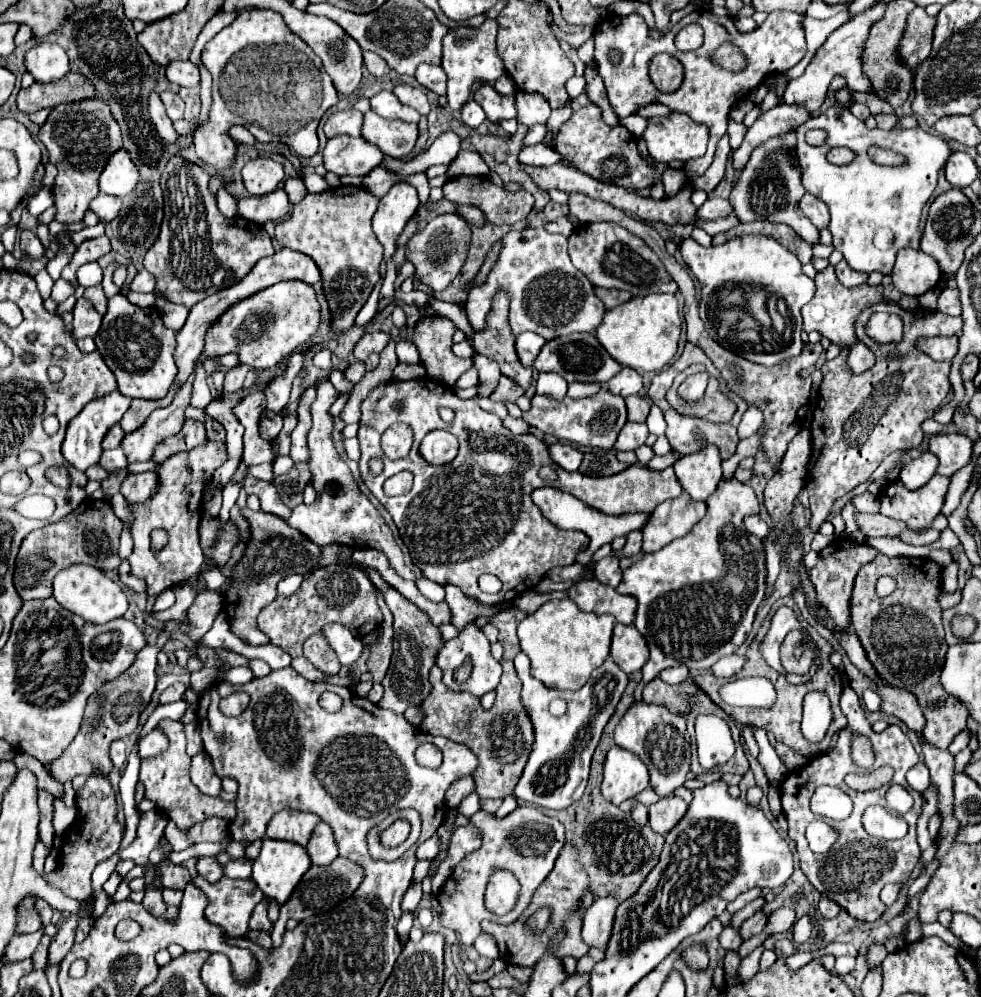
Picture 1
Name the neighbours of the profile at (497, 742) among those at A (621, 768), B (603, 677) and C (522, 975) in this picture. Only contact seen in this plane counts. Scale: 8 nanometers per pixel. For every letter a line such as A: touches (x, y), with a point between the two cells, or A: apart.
A: apart
B: touches (529, 720)
C: apart

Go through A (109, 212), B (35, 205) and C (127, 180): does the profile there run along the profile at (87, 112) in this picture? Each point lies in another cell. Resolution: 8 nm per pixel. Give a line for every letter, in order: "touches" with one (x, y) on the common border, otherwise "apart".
A: touches (92, 200)
B: touches (53, 196)
C: touches (103, 166)

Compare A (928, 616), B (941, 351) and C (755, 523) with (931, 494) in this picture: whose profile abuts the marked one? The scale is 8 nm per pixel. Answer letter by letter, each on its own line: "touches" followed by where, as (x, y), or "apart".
A: apart
B: apart
C: apart

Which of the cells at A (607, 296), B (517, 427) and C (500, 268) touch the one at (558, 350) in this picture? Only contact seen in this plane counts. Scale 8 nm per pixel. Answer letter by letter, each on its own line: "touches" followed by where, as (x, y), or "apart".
A: apart
B: apart
C: touches (570, 334)

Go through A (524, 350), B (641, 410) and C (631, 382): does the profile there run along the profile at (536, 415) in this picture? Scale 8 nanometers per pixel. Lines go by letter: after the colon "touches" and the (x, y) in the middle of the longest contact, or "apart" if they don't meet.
A: apart
B: touches (626, 409)
C: touches (613, 393)

